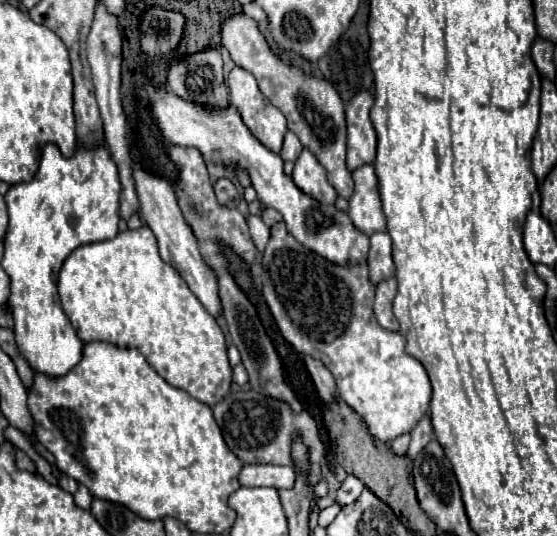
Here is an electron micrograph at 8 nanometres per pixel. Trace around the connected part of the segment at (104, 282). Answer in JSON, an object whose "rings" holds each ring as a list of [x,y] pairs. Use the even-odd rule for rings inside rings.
{"rings":[[[151,228],[119,232],[111,240],[75,248],[57,278],[61,306],[83,342],[111,342],[137,348],[171,386],[215,406],[231,388],[225,336],[213,316],[195,300],[183,278],[161,260]]]}

